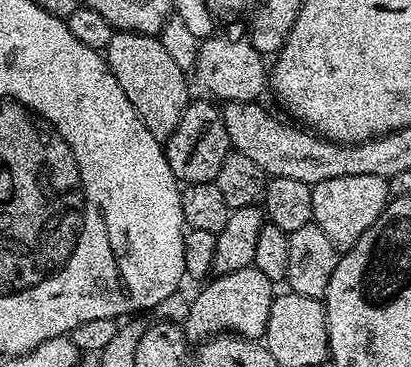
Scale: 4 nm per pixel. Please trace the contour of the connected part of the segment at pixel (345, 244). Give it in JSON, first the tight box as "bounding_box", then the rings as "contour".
{"bounding_box":[311,173,392,252],"contour":[[[360,173],[357,177],[332,177],[330,181],[321,181],[312,186],[313,213],[311,218],[316,227],[333,241],[340,252],[349,250],[361,237],[365,237],[365,229],[381,217],[392,198],[390,182],[376,175]]]}

